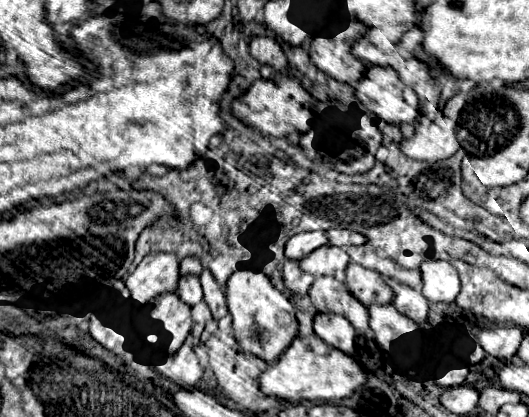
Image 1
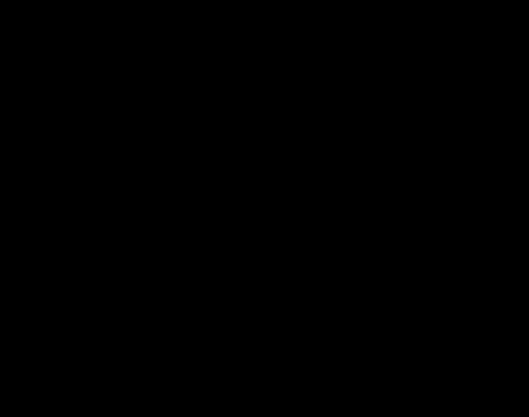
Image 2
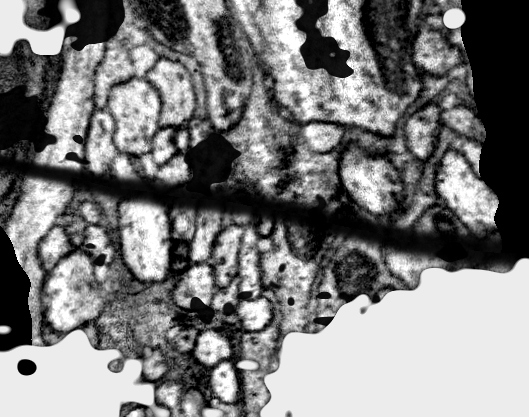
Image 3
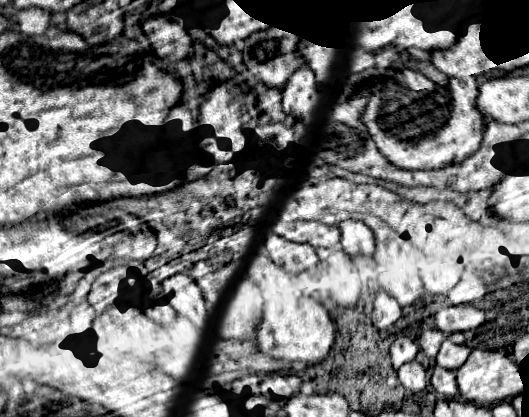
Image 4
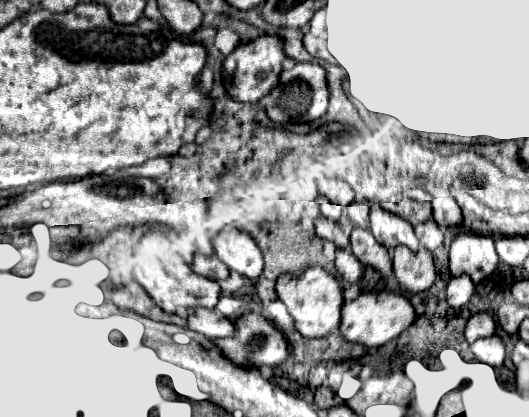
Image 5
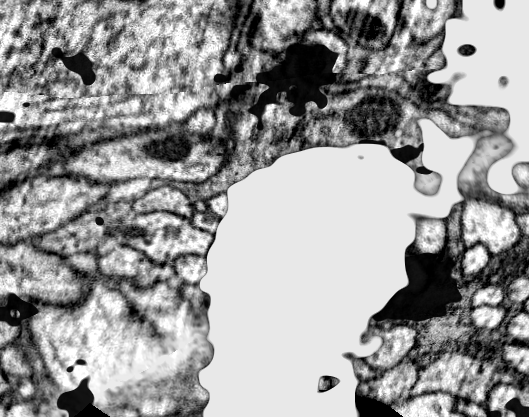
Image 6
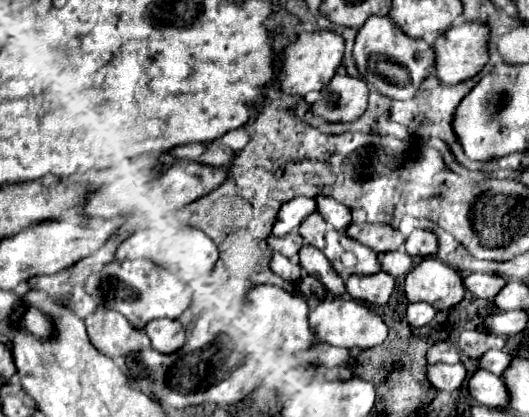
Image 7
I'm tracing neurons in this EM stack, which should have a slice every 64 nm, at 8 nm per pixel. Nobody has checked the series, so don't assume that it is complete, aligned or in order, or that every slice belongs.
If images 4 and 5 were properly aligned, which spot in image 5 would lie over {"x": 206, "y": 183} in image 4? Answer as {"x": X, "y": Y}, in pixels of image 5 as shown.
{"x": 200, "y": 140}

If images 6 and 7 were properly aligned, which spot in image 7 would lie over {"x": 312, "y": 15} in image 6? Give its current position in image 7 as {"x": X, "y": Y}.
{"x": 330, "y": 60}

